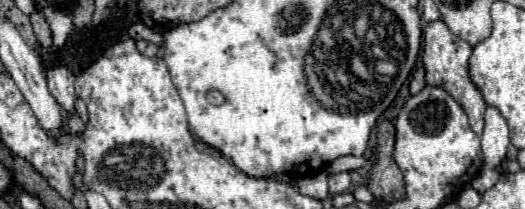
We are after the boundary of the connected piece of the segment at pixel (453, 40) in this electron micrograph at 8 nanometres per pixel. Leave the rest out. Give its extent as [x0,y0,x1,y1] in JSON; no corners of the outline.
[423,20,487,134]

